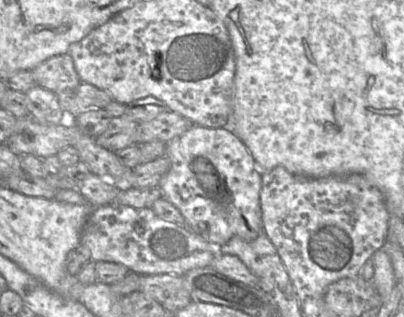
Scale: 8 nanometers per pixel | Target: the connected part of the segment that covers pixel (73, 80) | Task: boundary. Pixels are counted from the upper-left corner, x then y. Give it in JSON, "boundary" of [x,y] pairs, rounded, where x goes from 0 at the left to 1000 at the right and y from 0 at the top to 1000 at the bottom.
{"boundary":[[[168,164],[114,183],[77,215],[77,227],[94,271],[129,290],[188,281],[203,259]]]}

